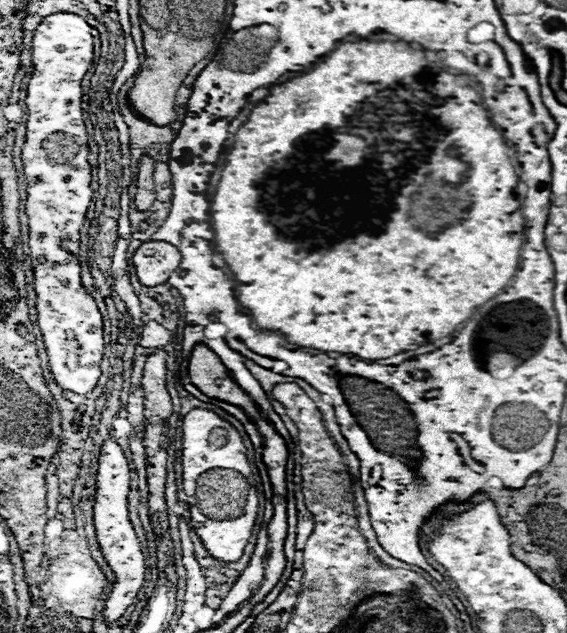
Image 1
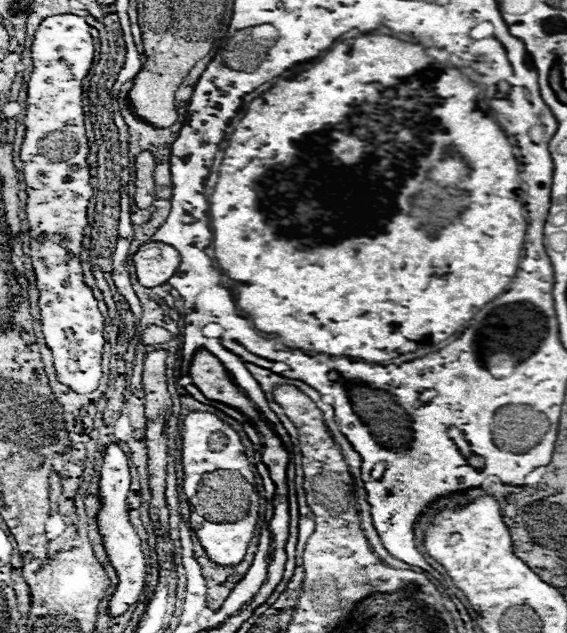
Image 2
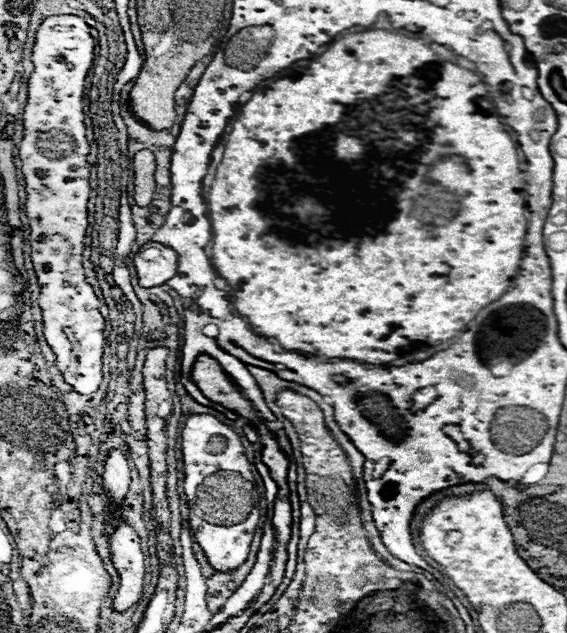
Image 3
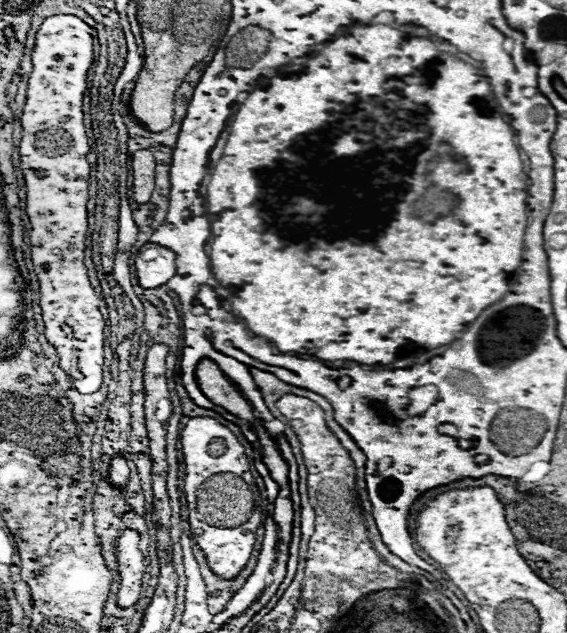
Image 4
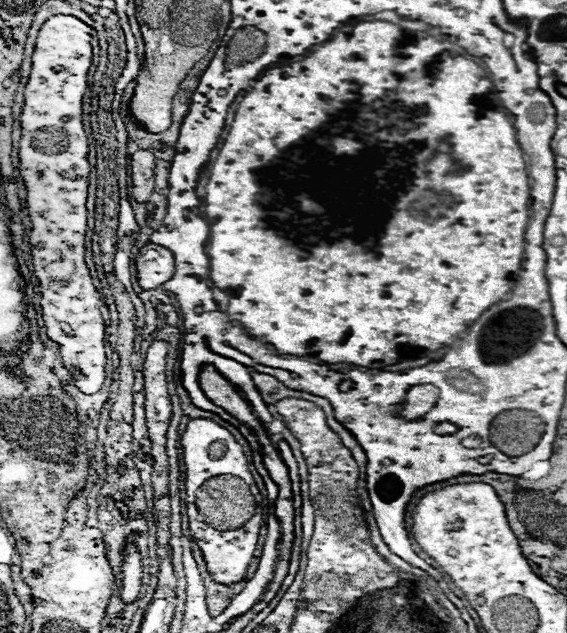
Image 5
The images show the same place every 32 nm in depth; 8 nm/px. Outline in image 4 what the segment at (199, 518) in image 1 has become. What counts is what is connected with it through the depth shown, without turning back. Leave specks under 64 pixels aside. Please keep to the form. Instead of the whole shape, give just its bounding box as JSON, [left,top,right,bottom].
[190,512,262,580]

